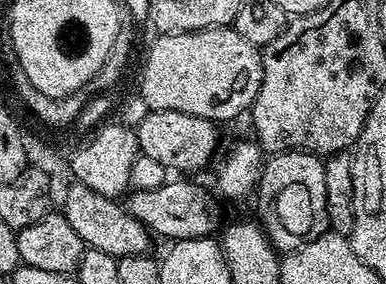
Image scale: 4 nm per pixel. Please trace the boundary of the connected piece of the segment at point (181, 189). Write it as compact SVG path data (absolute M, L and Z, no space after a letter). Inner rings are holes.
M174 179L161 184L156 190L131 191L125 197L124 207L155 237L163 236L166 242L213 237L223 223L222 212L218 209L217 202L219 203L219 201L216 199L215 193L213 191L205 192L204 189L189 184L186 181L189 179ZM218 223L220 223L219 228Z

